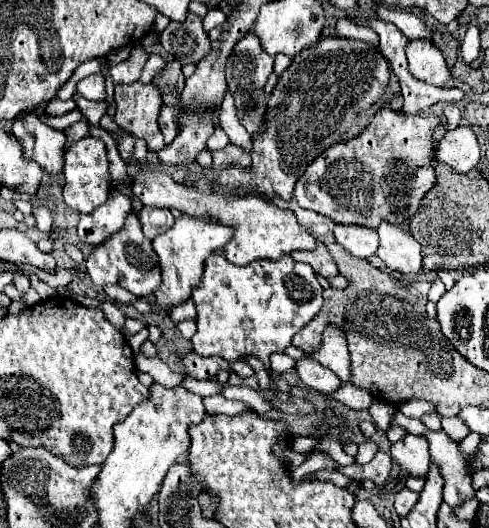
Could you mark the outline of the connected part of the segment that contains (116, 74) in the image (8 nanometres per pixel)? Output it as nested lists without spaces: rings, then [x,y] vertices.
[[[138,44],[138,46],[132,48],[130,58],[124,60],[124,62],[120,62],[120,64],[116,64],[116,66],[110,66],[108,74],[110,74],[110,78],[112,78],[114,84],[134,84],[134,82],[138,82],[146,60],[148,60],[148,54]]]

